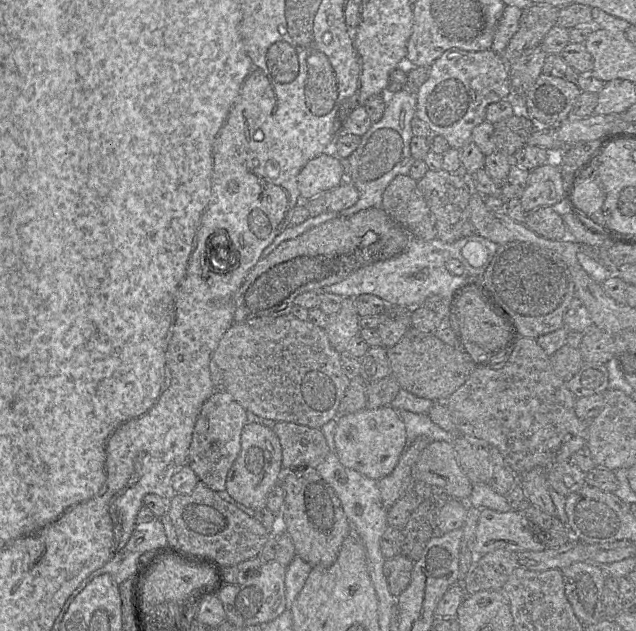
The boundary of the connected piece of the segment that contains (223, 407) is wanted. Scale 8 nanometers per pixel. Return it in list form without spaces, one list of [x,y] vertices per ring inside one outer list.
[[[215,391],[205,401],[196,420],[187,465],[199,481],[215,492],[226,489],[226,477],[241,449],[241,433],[247,424],[246,410],[225,391]]]

